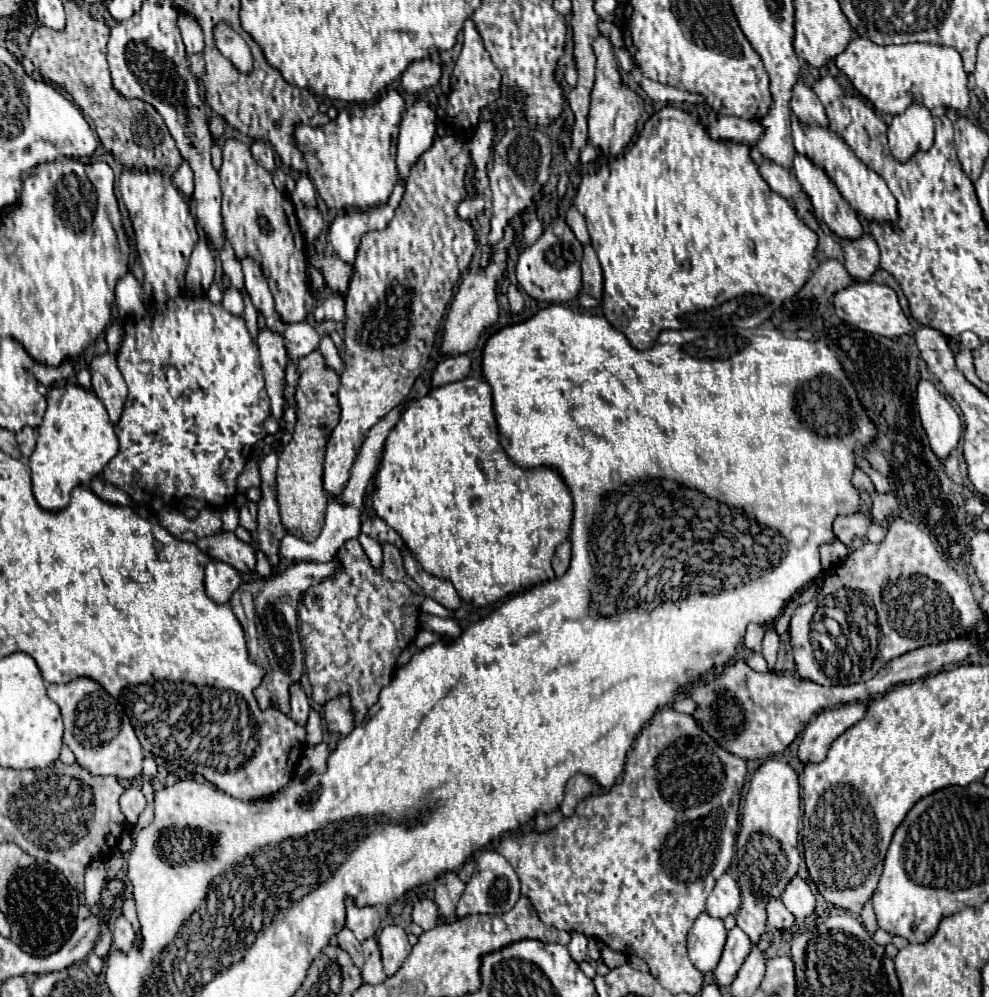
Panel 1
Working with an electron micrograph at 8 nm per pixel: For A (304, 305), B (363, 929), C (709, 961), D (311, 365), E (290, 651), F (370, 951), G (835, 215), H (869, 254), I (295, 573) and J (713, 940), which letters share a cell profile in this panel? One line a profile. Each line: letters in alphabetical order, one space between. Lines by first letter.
A
B
C J
D
E I
F
G
H

